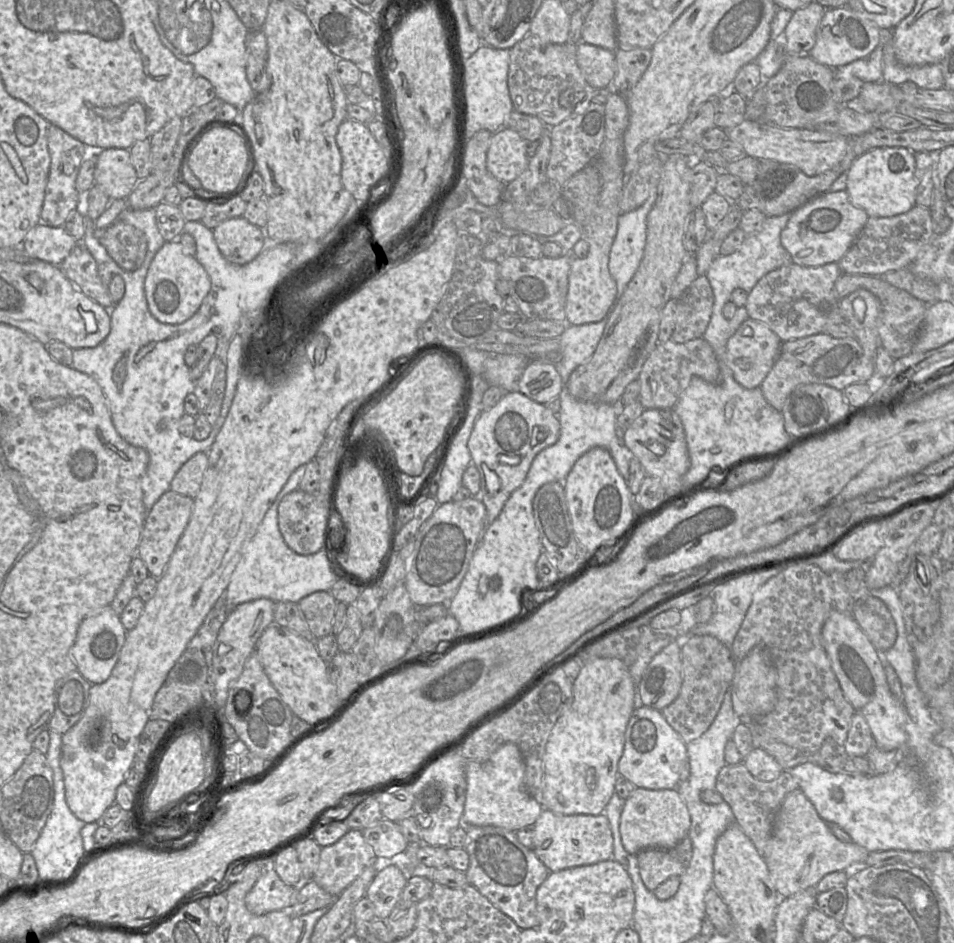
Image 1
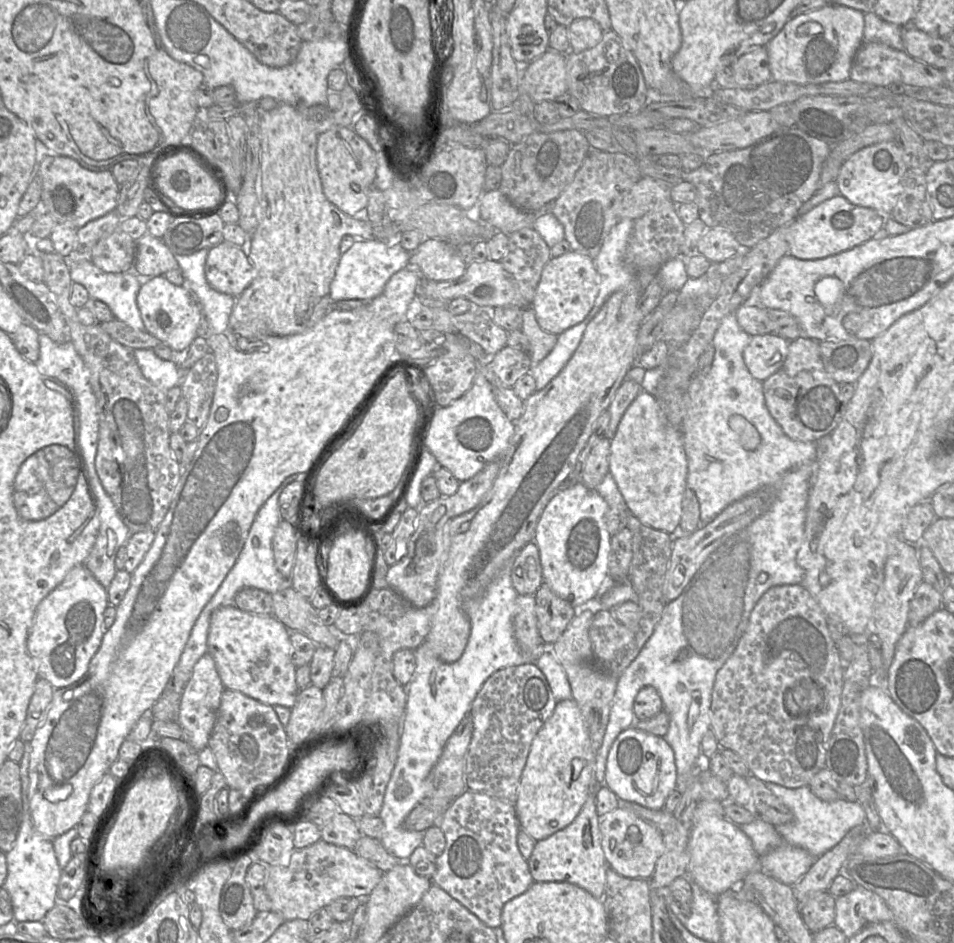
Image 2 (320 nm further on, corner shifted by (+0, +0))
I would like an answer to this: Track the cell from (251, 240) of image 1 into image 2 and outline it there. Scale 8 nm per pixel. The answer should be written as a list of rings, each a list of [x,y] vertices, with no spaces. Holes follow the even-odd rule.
[[[246,233],[245,244],[237,246],[222,241],[209,249],[205,276],[209,285],[221,293],[239,297],[256,277],[249,259],[251,235]]]

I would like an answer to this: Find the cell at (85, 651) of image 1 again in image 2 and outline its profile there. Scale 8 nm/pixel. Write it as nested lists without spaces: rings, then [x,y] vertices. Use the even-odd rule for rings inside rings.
[[[85,563],[69,571],[64,580],[41,601],[30,627],[28,653],[35,661],[39,678],[47,680],[56,689],[72,685],[85,675],[102,642],[103,617],[108,605],[107,590],[95,579]]]

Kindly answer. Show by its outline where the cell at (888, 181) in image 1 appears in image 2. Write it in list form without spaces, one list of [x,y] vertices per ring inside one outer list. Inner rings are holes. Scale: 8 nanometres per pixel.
[[[894,141],[864,147],[848,157],[836,178],[840,195],[850,203],[889,217],[901,193],[901,180],[909,169],[907,157]]]

